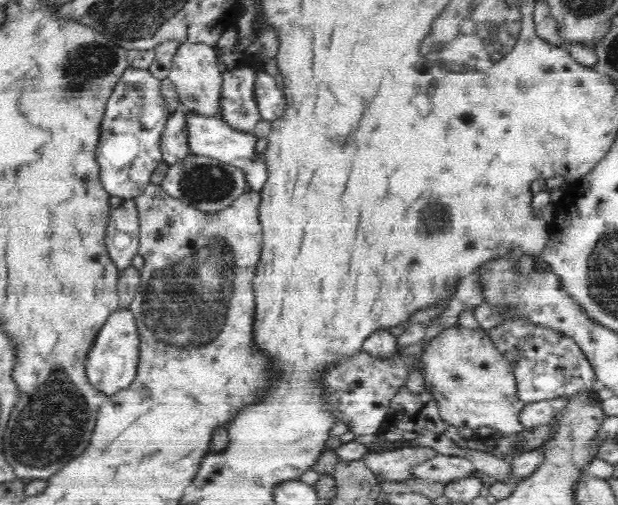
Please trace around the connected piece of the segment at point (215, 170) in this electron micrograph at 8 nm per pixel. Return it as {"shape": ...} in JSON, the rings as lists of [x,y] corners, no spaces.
{"shape":[[[188,155],[184,163],[169,167],[163,182],[159,185],[162,192],[170,198],[180,200],[186,205],[191,205],[200,211],[214,213],[232,202],[244,193],[245,174],[232,165],[217,163],[208,157],[195,157]]]}

